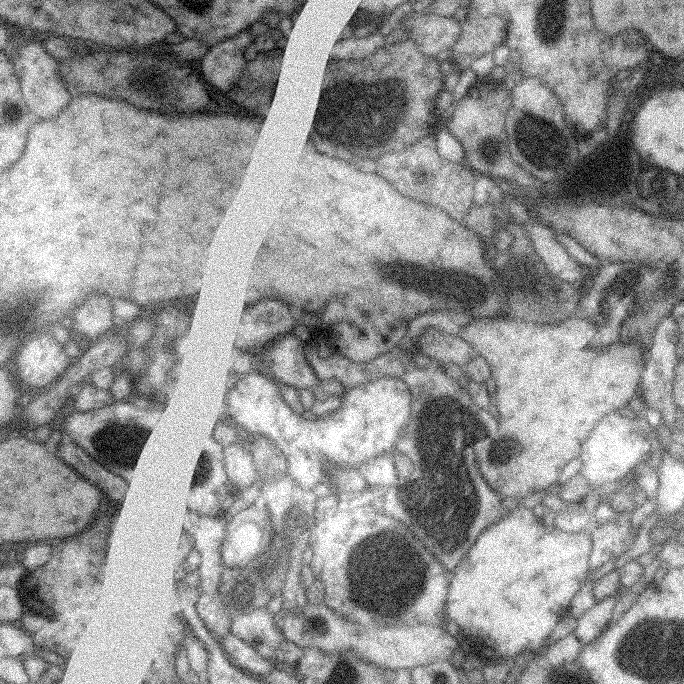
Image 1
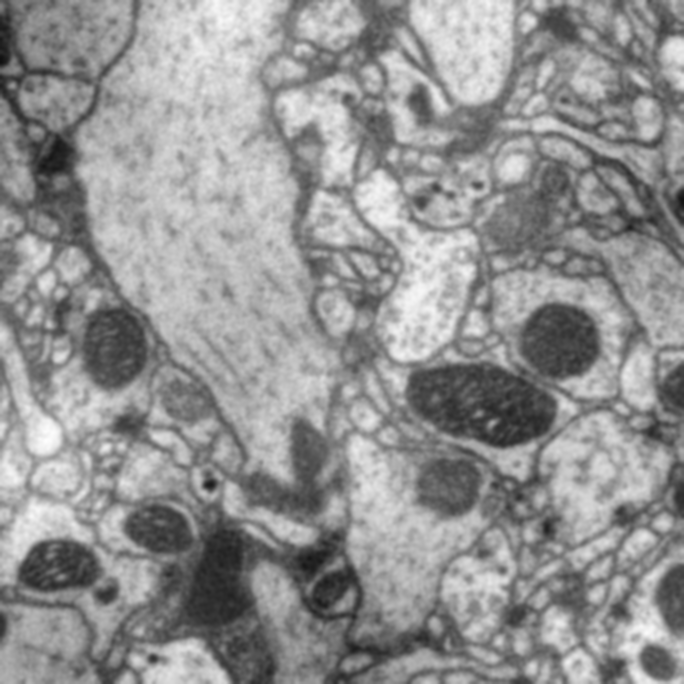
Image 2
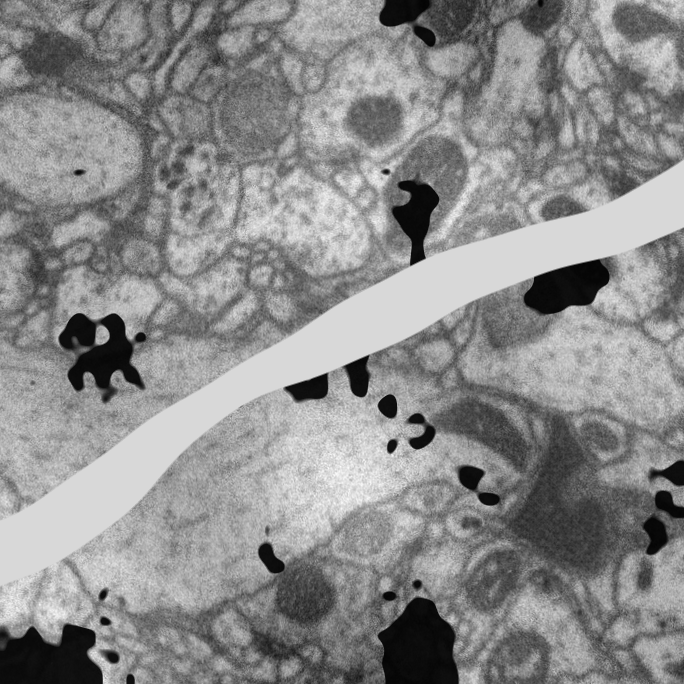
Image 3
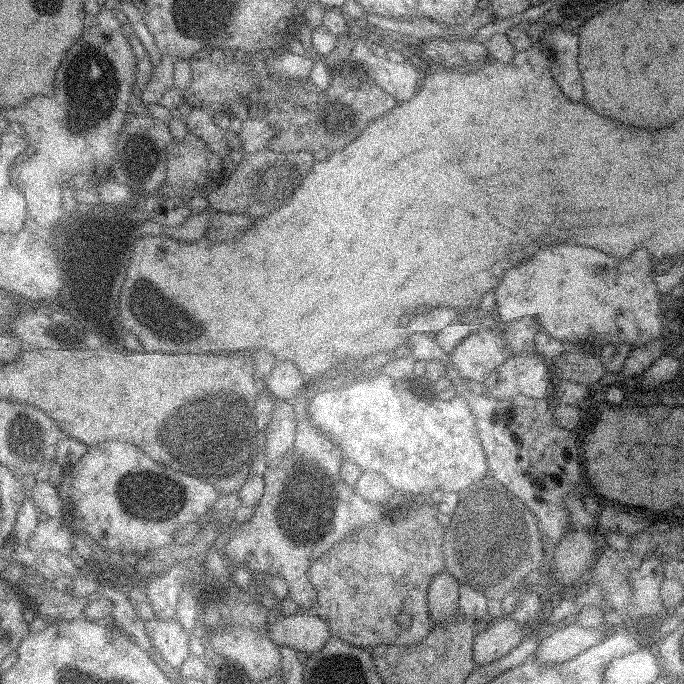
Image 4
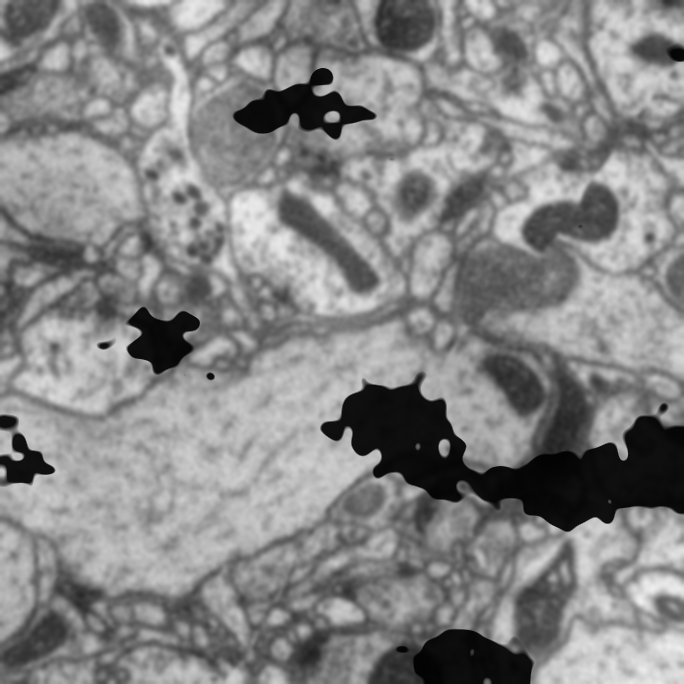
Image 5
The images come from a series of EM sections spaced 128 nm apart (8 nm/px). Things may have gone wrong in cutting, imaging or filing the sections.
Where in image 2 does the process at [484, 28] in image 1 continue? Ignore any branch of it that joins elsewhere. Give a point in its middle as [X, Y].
[59, 477]

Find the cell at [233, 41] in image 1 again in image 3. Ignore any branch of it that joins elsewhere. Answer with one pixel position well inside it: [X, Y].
[230, 627]

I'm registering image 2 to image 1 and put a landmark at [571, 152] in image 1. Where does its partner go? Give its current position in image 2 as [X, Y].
[187, 568]

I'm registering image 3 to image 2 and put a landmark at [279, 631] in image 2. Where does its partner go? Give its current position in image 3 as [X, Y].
[627, 491]

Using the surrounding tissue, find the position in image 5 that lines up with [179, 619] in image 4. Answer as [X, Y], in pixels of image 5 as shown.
[559, 108]

